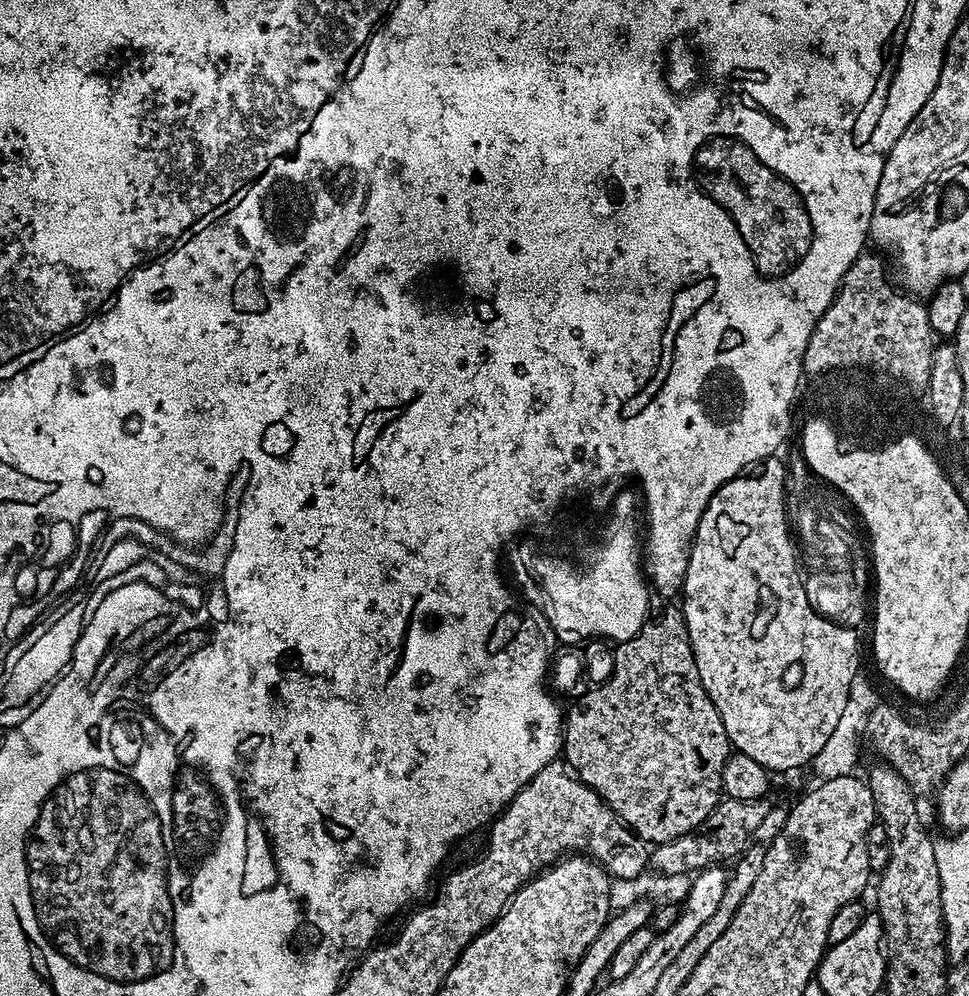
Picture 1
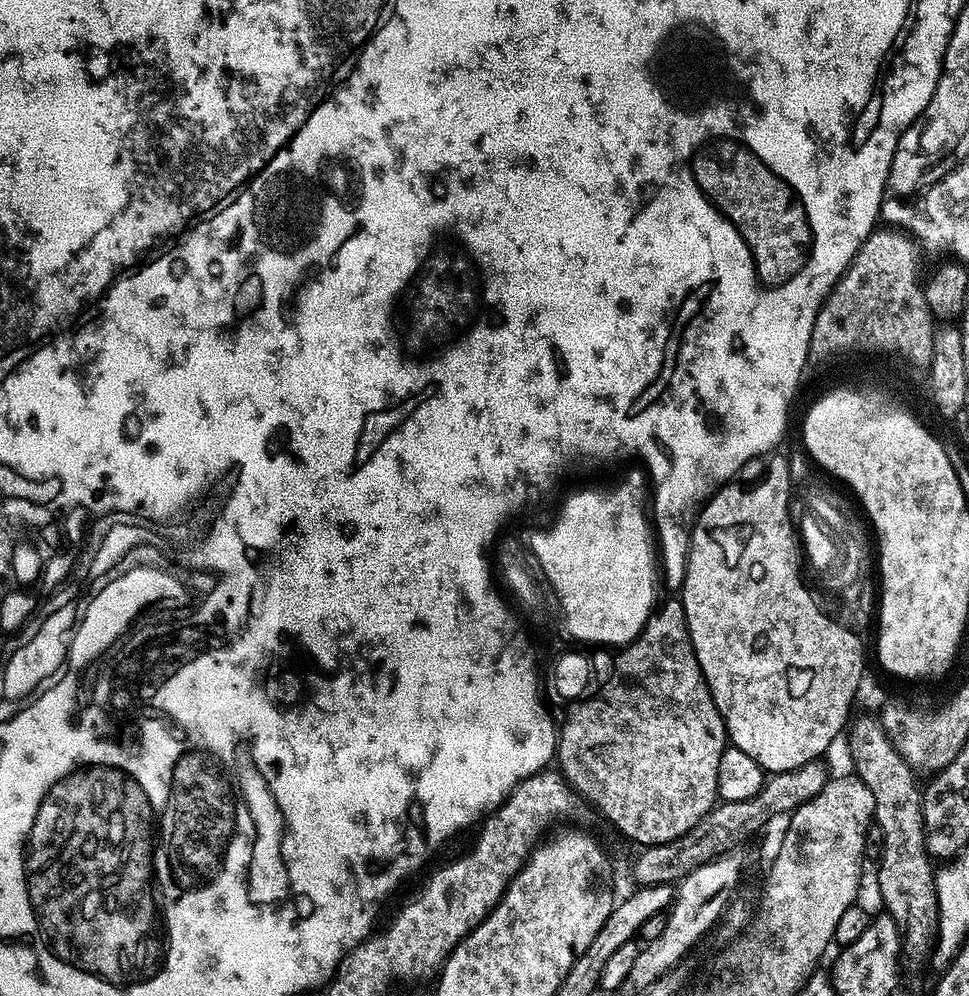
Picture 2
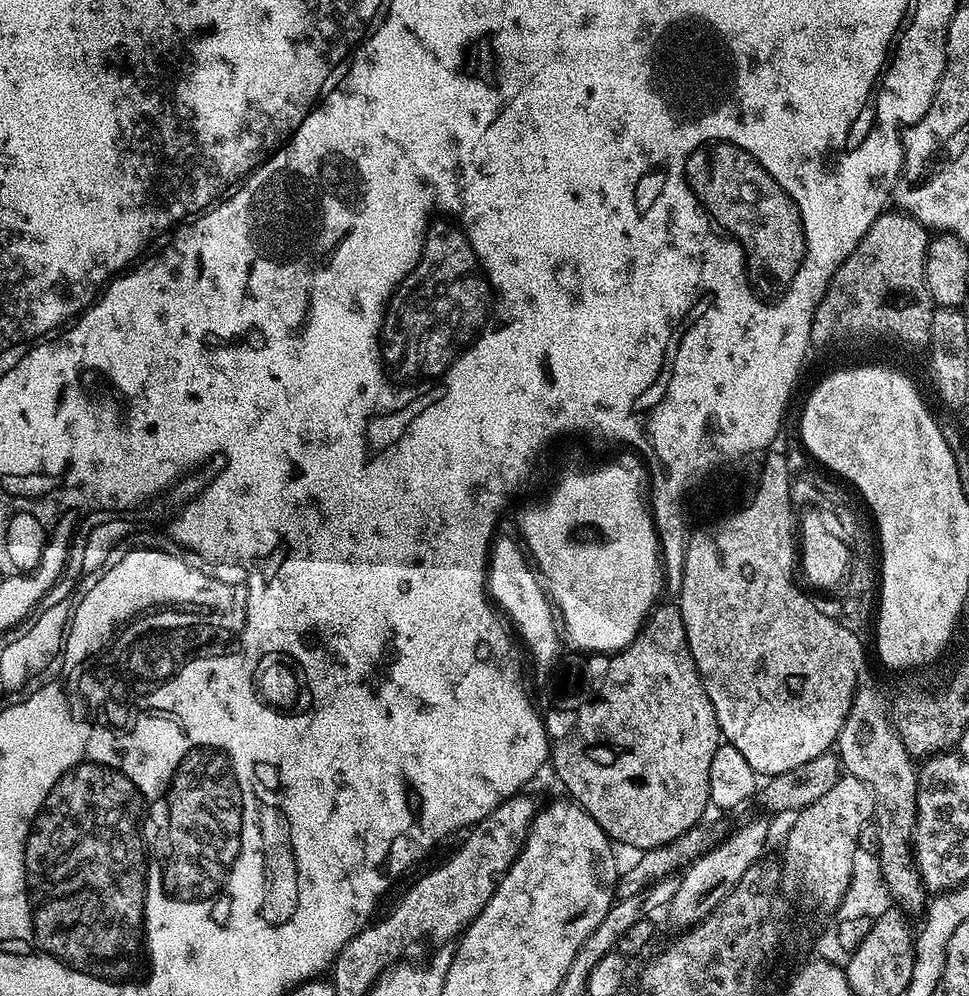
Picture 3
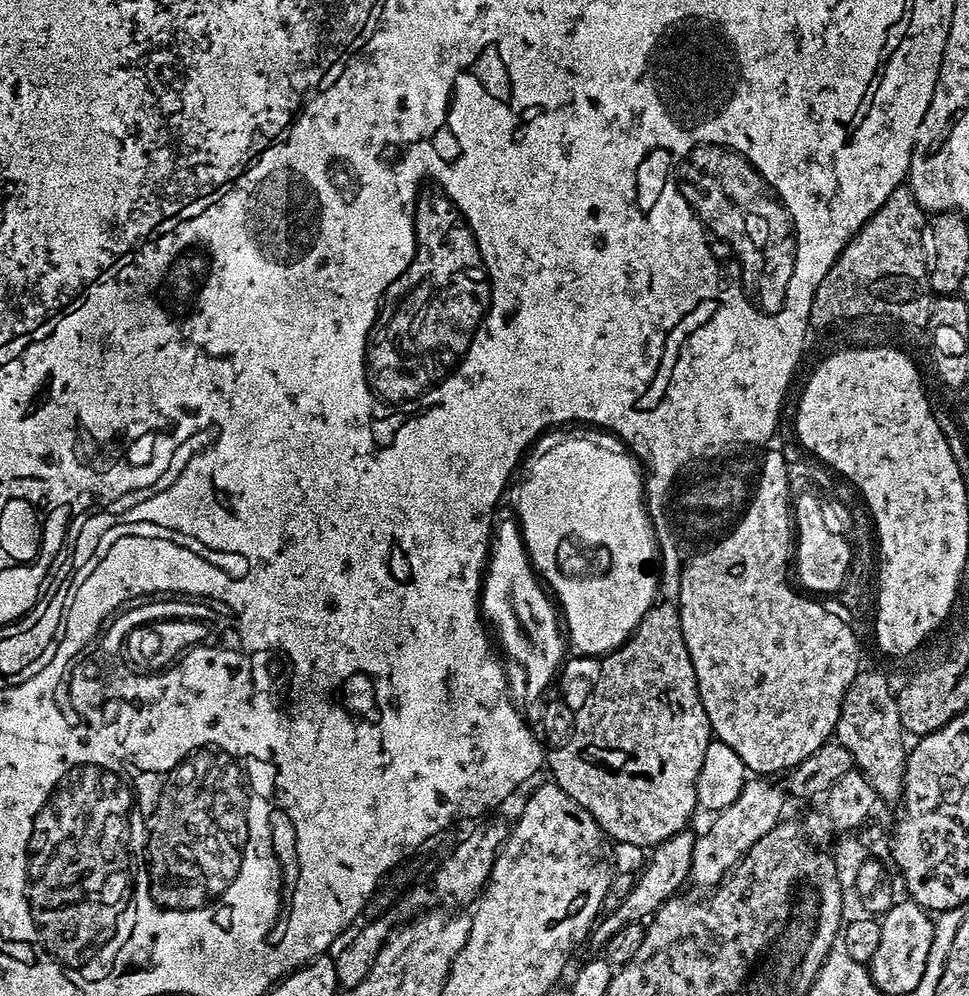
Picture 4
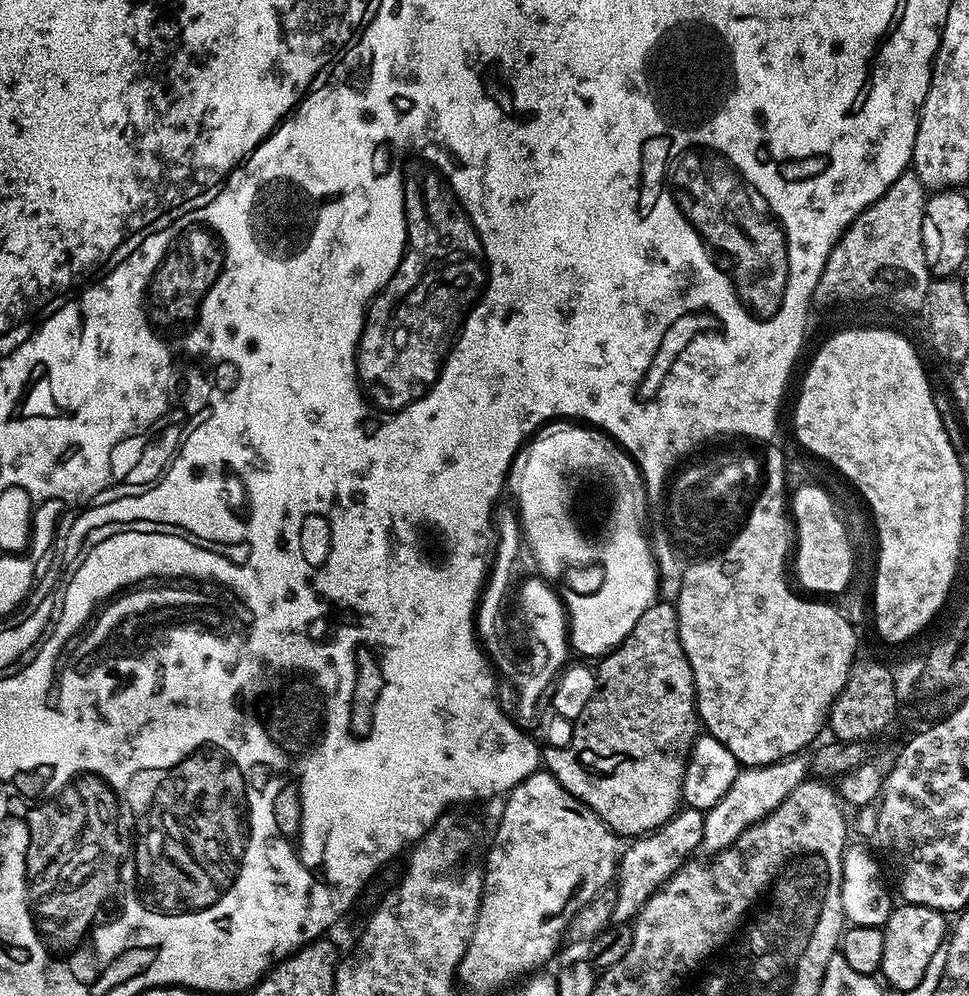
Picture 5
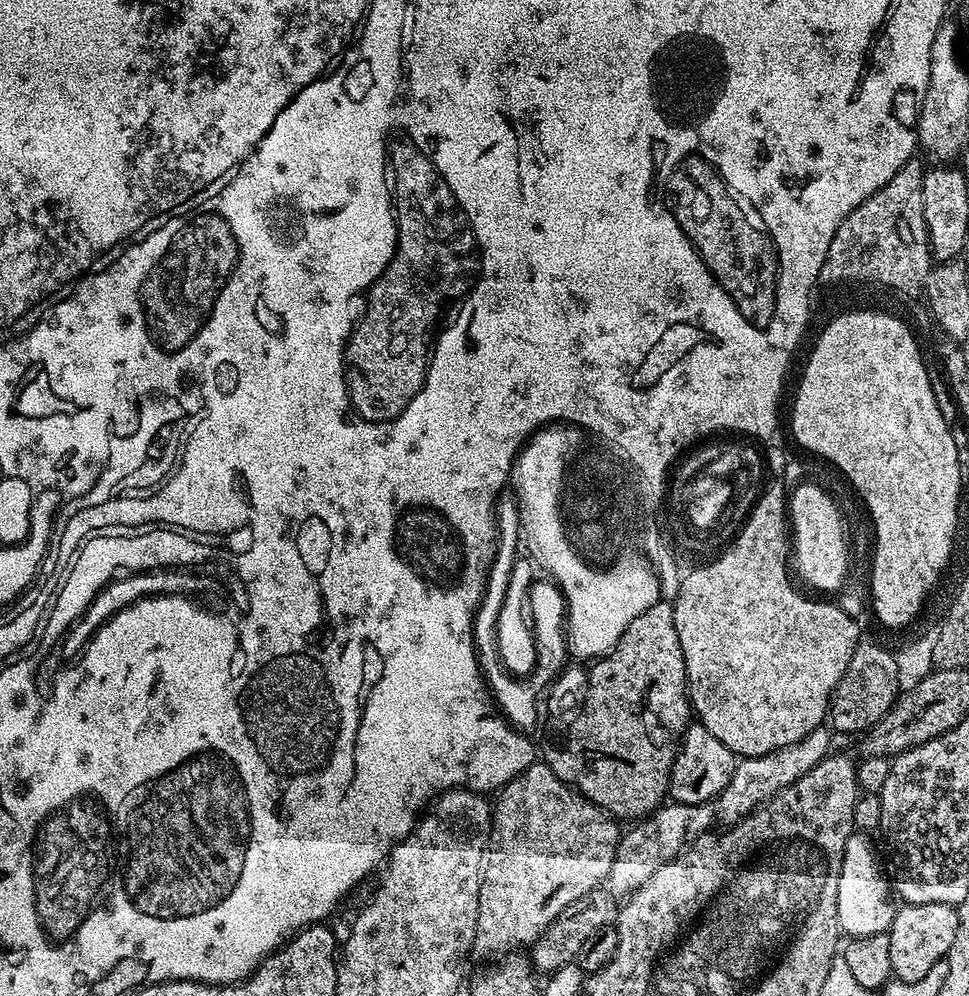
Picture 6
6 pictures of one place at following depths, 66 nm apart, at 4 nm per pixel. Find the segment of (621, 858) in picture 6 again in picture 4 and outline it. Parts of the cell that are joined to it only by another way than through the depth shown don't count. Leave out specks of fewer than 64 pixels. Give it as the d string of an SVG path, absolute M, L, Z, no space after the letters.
M685 830L666 838L661 844L651 849L648 865L635 877L635 884L627 895L626 900L613 912L607 913L593 927L590 933L590 944L596 947L596 950L603 949L607 940L612 935L617 934L618 930L632 921L643 921L651 917L652 913L664 903L665 900L671 900L677 895L676 892L683 886L684 880L689 879L692 870L692 855L696 845L697 833L692 830Z

